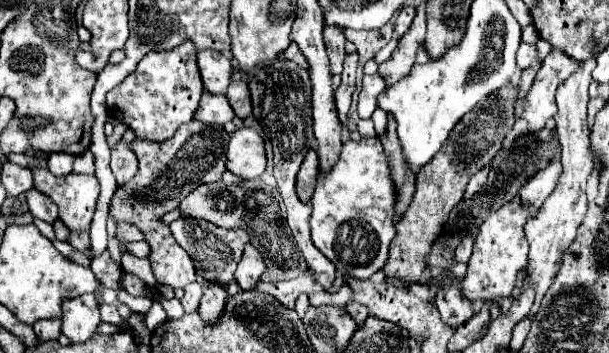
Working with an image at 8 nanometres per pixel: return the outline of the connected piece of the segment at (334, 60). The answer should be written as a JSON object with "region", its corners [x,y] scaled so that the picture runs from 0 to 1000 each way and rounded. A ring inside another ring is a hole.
{"region":[[[535,74],[532,79],[532,119],[535,119],[539,164],[542,164],[542,204],[558,210],[562,204],[562,176],[568,164],[568,147],[565,147],[568,108],[565,108],[562,85],[548,79],[548,74]]]}

